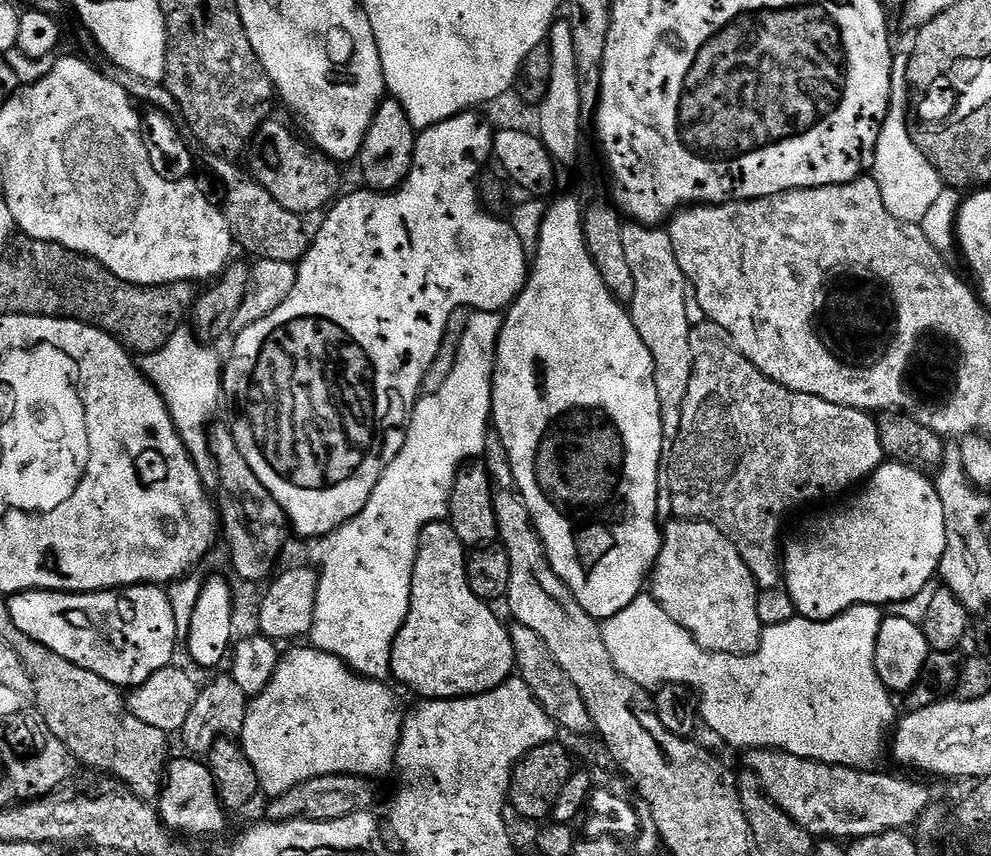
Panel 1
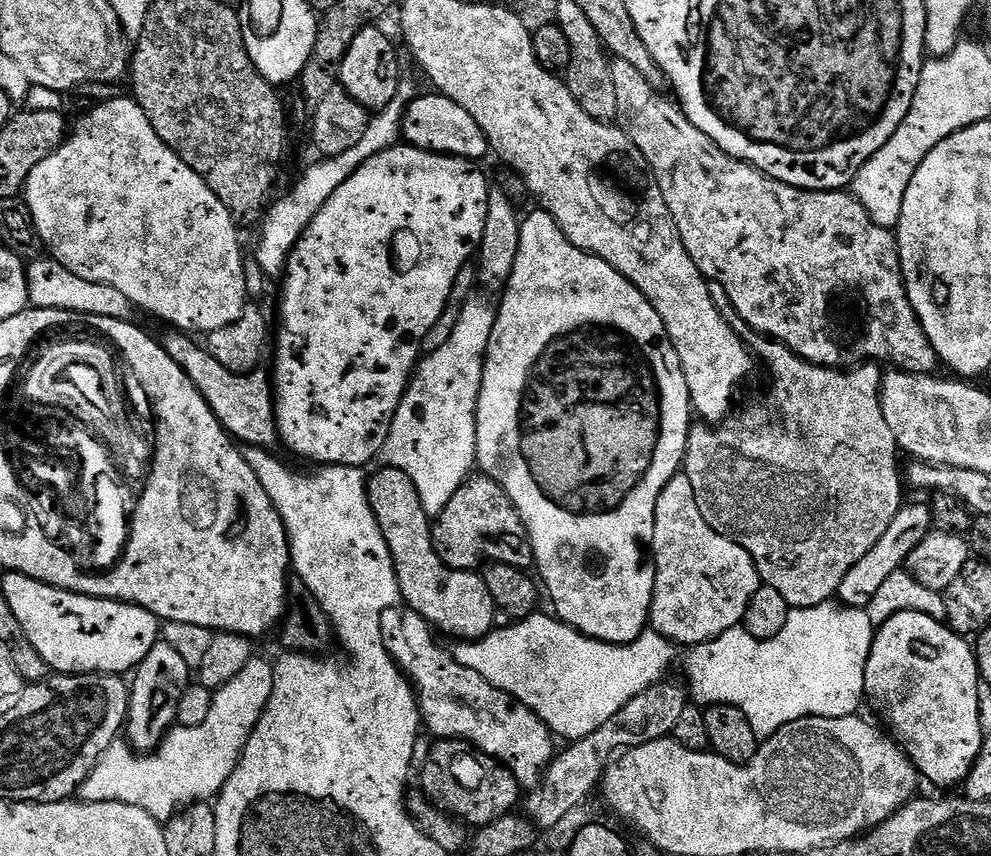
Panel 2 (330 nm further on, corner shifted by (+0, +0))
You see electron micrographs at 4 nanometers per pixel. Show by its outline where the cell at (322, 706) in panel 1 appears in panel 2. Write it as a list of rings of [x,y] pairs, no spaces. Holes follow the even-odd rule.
[[[253,658],[250,662],[246,662],[246,666],[242,666],[242,670],[238,674],[234,674],[234,678],[230,678],[230,682],[226,682],[226,686],[215,689],[212,697],[212,705],[210,706],[210,714],[207,715],[205,722],[203,722],[200,726],[190,726],[189,728],[183,728],[181,726],[173,727],[172,731],[164,737],[164,741],[161,742],[159,748],[157,748],[154,752],[137,754],[132,745],[128,743],[127,739],[116,739],[116,741],[113,742],[106,750],[106,754],[102,754],[102,758],[98,762],[98,766],[94,766],[94,770],[90,774],[90,778],[86,778],[86,782],[80,788],[78,793],[79,799],[85,800],[88,803],[122,802],[126,806],[138,806],[138,810],[146,810],[146,814],[150,814],[154,817],[154,819],[161,822],[167,822],[181,810],[191,808],[193,804],[211,801],[213,798],[219,796],[221,790],[226,786],[226,782],[230,778],[230,774],[235,770],[236,764],[240,761],[240,756],[244,753],[244,747],[250,738],[250,734],[258,726],[258,722],[266,710],[268,699],[270,698],[272,687],[274,686],[274,678],[272,677],[273,671],[273,665],[271,663],[267,664],[266,661],[260,660],[260,658]]]

